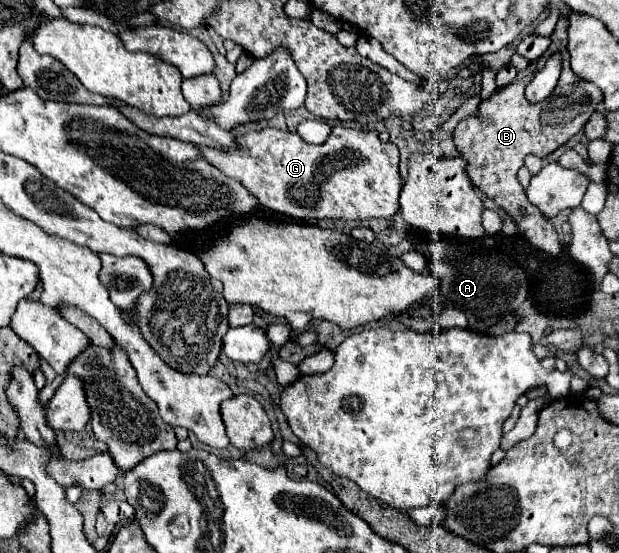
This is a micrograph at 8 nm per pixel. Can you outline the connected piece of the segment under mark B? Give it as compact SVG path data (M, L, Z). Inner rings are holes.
M561 18L555 26L555 32L551 34L551 46L545 50L545 54L541 58L537 58L533 62L533 72L539 72L553 54L561 56L563 68L561 68L561 78L555 88L555 92L561 92L561 94L553 94L553 96L545 98L543 102L531 104L523 96L523 90L531 80L531 76L527 76L523 80L517 80L517 82L501 88L491 98L483 100L479 104L477 114L463 118L453 132L455 146L461 152L461 158L467 160L467 174L469 174L471 182L487 198L491 198L501 210L505 210L511 216L511 220L517 224L519 234L531 246L535 246L537 250L543 250L551 256L557 256L561 252L557 230L527 200L525 190L517 182L517 170L523 166L525 156L535 154L535 156L543 158L543 156L551 154L555 148L559 148L561 144L565 144L571 136L581 132L585 122L591 118L591 114L603 100L603 94L597 86L579 80L571 72L569 54L567 54L565 46L567 46L567 20ZM519 210L525 210L527 214L521 216Z

